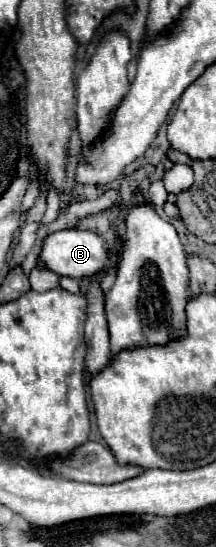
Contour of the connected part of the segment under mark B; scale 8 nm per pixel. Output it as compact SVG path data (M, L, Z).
M64 229L64 231L54 231L42 241L42 251L36 257L36 267L38 269L48 269L54 271L56 275L66 275L66 277L92 277L98 271L104 269L106 265L106 249L104 241L100 235L92 231L78 231L78 229Z

